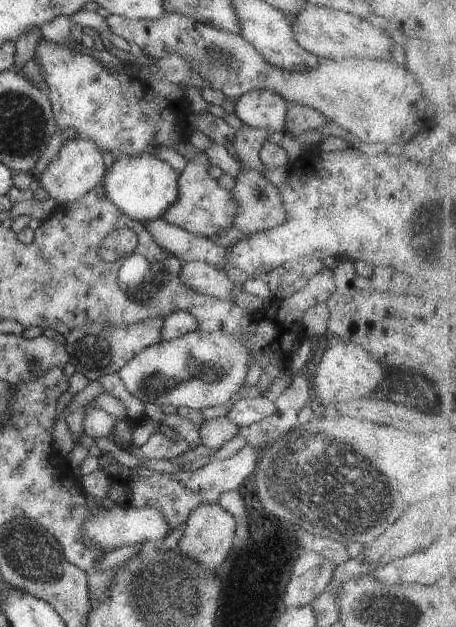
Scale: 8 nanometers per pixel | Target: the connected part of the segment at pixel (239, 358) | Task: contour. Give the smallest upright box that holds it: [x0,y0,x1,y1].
[118,330,254,411]

